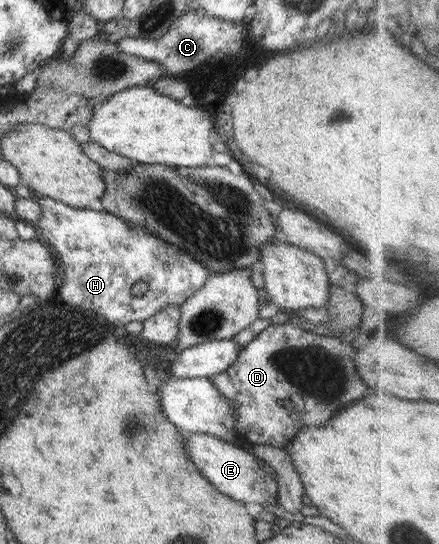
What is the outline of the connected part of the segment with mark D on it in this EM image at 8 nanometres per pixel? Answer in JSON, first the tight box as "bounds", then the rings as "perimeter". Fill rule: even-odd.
{"bounds":[210,318,371,448],"perimeter":[[[295,318],[291,322],[271,323],[239,350],[236,360],[225,371],[212,375],[210,380],[230,401],[234,411],[234,428],[245,444],[283,448],[298,431],[329,421],[339,409],[371,391],[355,369],[353,357],[357,344],[343,342],[337,334],[326,336],[306,331]]]}

